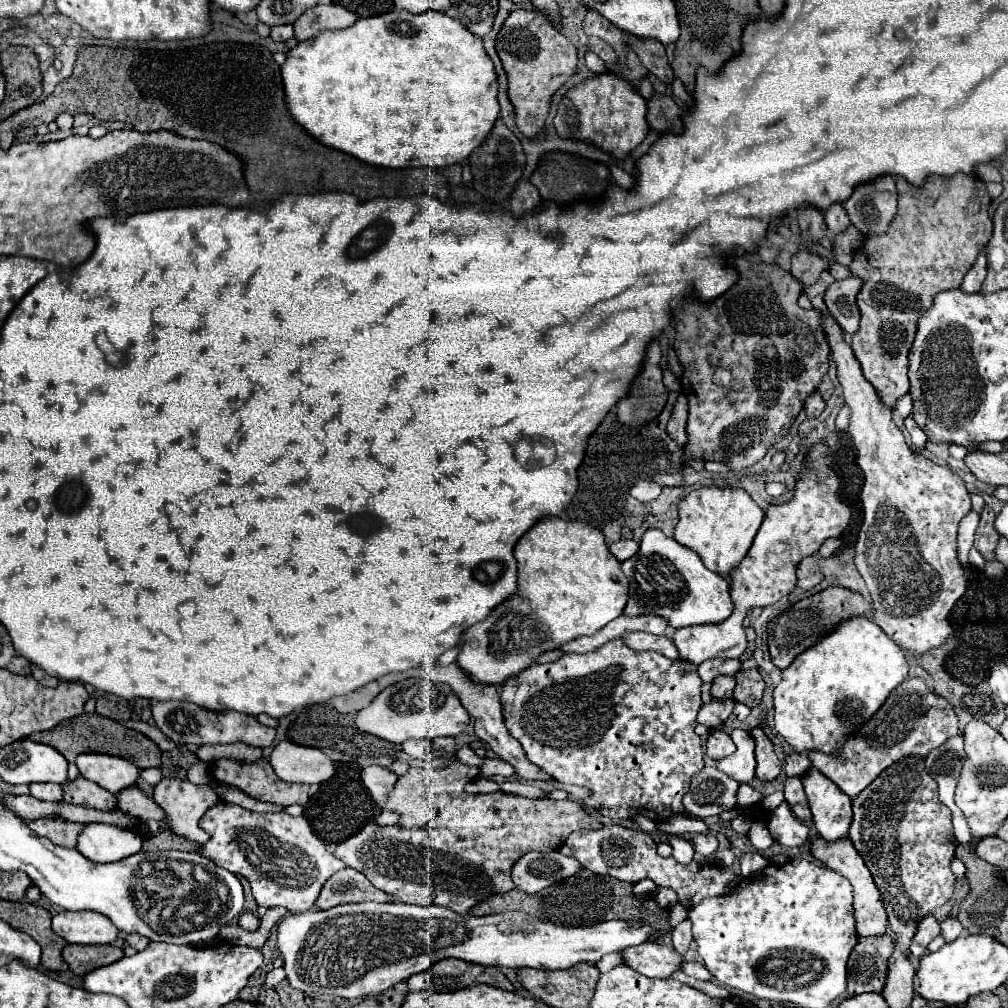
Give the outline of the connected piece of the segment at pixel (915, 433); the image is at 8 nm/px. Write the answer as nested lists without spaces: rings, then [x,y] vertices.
[[[906,418],[904,424],[906,424],[906,428],[908,428],[910,436],[912,436],[912,442],[914,442],[918,448],[924,448],[926,442],[928,442],[928,436],[924,434],[924,430],[918,428],[918,424],[916,424],[912,418]]]

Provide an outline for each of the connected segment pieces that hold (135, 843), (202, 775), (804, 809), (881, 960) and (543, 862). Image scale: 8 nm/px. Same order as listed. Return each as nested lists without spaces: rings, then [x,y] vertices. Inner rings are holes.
[[[86,824],[76,846],[88,860],[116,862],[142,850],[142,836],[132,830],[122,830],[112,824]]]
[[[196,762],[190,770],[188,770],[188,780],[192,780],[194,784],[202,786],[202,784],[210,784],[210,772],[208,772],[208,764],[206,762]]]
[[[786,778],[784,796],[786,796],[786,802],[790,804],[790,808],[792,808],[792,812],[798,820],[802,820],[802,822],[812,820],[812,814],[810,814],[810,808],[808,808],[808,798],[806,798],[804,784],[802,784],[800,778]]]
[[[890,936],[860,938],[848,960],[848,996],[882,992],[888,976],[888,958],[894,950]]]
[[[528,852],[524,854],[512,868],[512,880],[516,884],[516,888],[520,888],[522,892],[528,894],[536,894],[560,880],[566,880],[570,876],[574,876],[580,870],[580,862],[574,856],[564,856],[562,852]]]

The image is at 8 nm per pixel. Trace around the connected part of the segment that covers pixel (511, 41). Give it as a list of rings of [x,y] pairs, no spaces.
[[[514,10],[504,22],[496,50],[508,74],[508,96],[516,108],[516,124],[524,136],[534,134],[534,112],[546,112],[550,108],[554,92],[576,74],[578,50],[562,36],[538,10]]]

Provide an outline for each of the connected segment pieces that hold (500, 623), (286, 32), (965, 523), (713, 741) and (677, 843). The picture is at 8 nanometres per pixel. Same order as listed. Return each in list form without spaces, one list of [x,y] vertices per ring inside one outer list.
[[[546,516],[542,518],[540,522],[536,522],[526,534],[524,538],[518,540],[516,548],[514,548],[514,556],[516,556],[516,562],[518,562],[518,590],[514,596],[510,596],[508,600],[500,602],[484,622],[478,622],[476,626],[470,626],[462,632],[462,650],[458,654],[458,666],[462,668],[464,674],[468,674],[468,678],[476,684],[488,684],[488,686],[496,686],[500,688],[506,680],[510,678],[516,678],[522,670],[526,670],[528,666],[532,666],[536,662],[536,658],[544,652],[550,652],[550,650],[556,650],[572,640],[576,640],[578,636],[590,636],[594,632],[598,632],[606,622],[614,620],[616,616],[622,614],[624,606],[626,606],[626,600],[628,600],[628,582],[624,582],[624,574],[622,574],[622,568],[620,568],[620,562],[614,558],[614,554],[610,552],[606,540],[604,540],[604,534],[600,528],[592,526],[592,524],[586,524],[586,522],[580,522],[580,520],[572,520],[568,522],[566,518],[560,518],[560,516]]]
[[[272,26],[272,32],[270,32],[270,38],[276,40],[276,42],[286,42],[294,36],[294,28],[292,26]]]
[[[970,512],[962,518],[960,522],[960,528],[958,528],[958,560],[962,566],[968,566],[968,552],[972,548],[972,542],[974,542],[974,530],[978,526],[978,514],[976,512]]]
[[[712,730],[708,740],[706,740],[706,754],[712,760],[722,760],[726,756],[730,756],[736,750],[732,738],[724,732],[724,730]]]
[[[668,836],[668,838],[670,838],[670,846],[674,848],[672,856],[680,864],[690,864],[694,860],[694,846],[692,846],[692,842],[688,842],[684,838],[678,838],[678,836]]]

